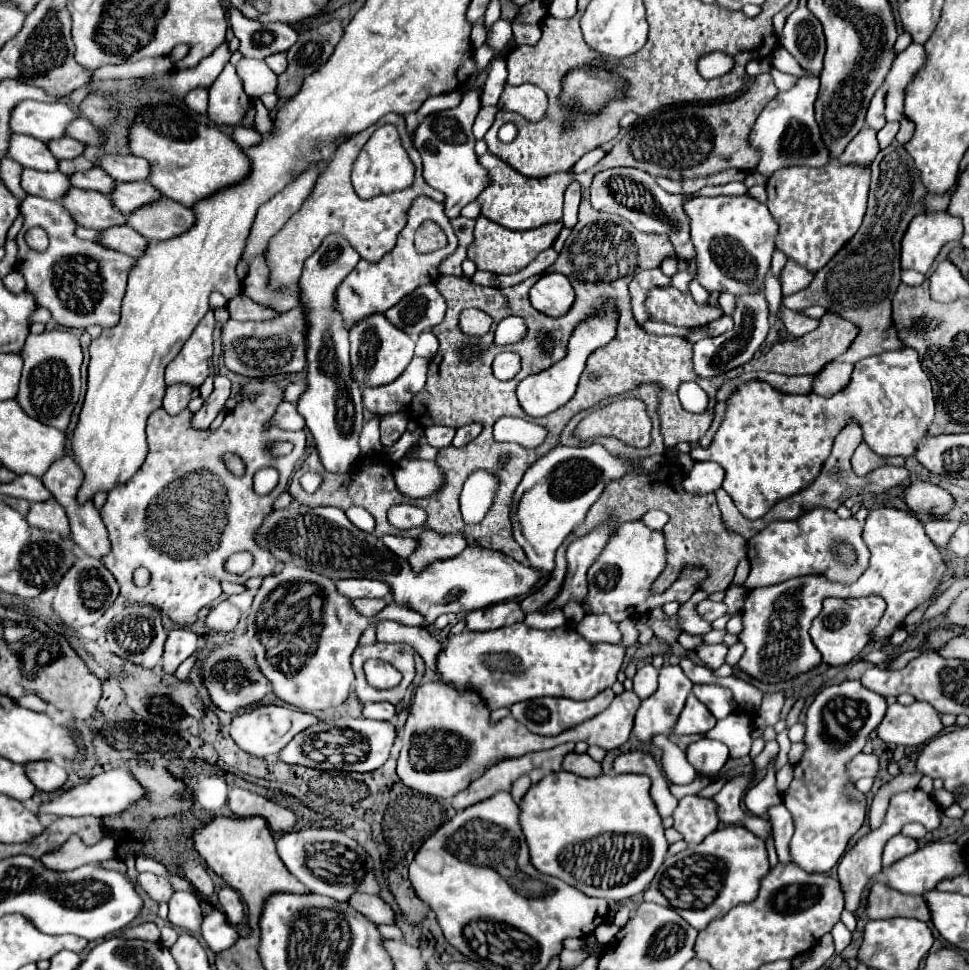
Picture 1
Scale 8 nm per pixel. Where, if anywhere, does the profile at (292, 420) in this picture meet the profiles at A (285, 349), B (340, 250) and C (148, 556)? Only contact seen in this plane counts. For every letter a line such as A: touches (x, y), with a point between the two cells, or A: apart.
A: apart
B: touches (299, 414)
C: touches (278, 426)

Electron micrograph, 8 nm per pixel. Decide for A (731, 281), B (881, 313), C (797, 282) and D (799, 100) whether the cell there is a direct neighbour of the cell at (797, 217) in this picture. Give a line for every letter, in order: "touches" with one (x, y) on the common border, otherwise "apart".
A: touches (776, 223)
B: touches (858, 228)
C: touches (802, 265)
D: touches (800, 165)

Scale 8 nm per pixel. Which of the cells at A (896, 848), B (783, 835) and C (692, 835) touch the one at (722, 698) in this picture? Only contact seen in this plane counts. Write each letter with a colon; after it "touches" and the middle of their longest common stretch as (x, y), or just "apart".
A: apart
B: apart
C: apart

